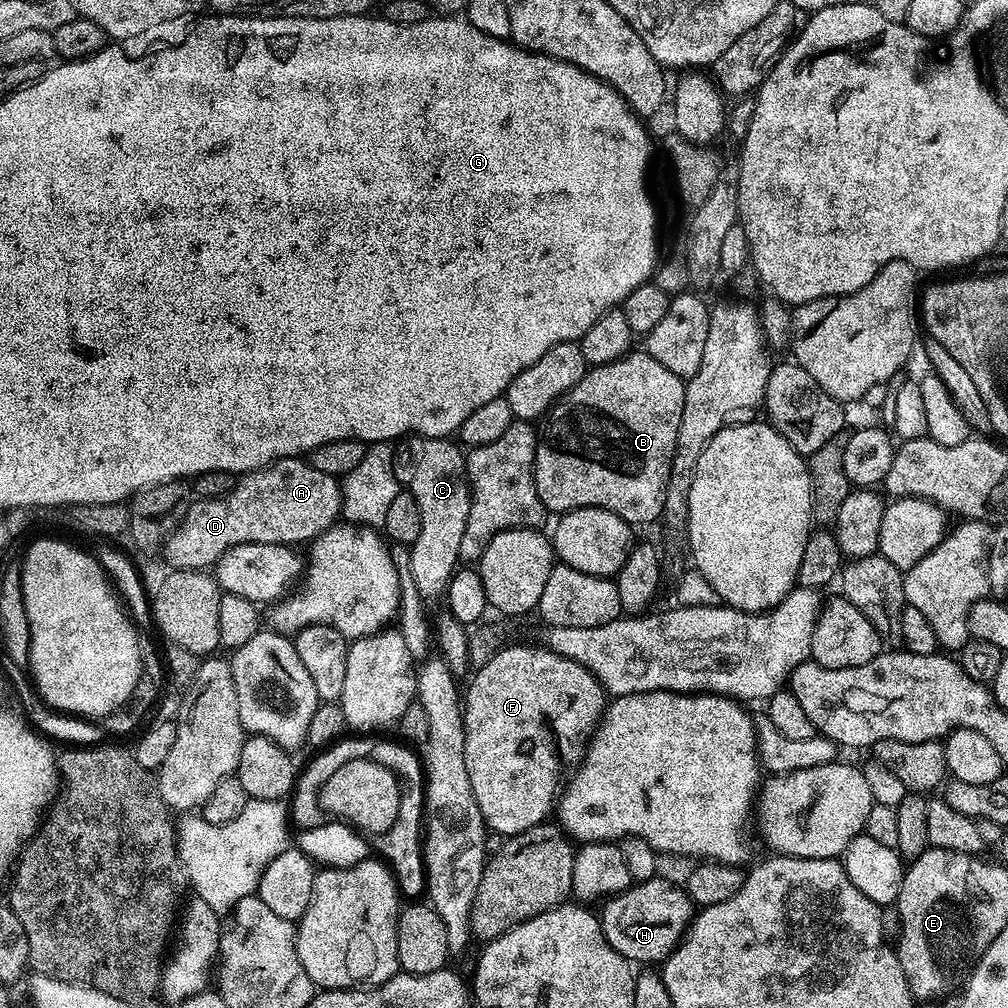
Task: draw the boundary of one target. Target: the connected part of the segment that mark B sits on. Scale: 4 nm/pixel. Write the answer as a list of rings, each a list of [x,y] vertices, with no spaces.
[[[647,350],[629,351],[627,356],[618,358],[609,364],[598,364],[589,367],[575,386],[557,403],[553,404],[543,421],[544,429],[541,427],[536,441],[536,489],[538,498],[543,502],[549,513],[563,514],[573,512],[575,508],[601,508],[610,510],[610,514],[618,514],[627,524],[639,526],[639,524],[652,524],[661,519],[664,514],[664,503],[666,502],[666,482],[670,482],[672,473],[672,459],[674,458],[674,446],[678,442],[678,425],[682,423],[682,406],[684,405],[685,381],[678,374],[666,370],[658,358],[654,358]]]

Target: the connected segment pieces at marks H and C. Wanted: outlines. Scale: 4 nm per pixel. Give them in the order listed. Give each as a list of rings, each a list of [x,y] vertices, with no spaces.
[[[653,878],[650,880],[642,880],[633,883],[632,887],[611,895],[603,901],[604,909],[599,909],[600,925],[606,934],[606,938],[610,942],[610,946],[614,946],[614,950],[618,950],[618,954],[622,954],[629,962],[635,962],[640,966],[652,966],[657,962],[663,961],[671,954],[679,944],[684,933],[688,931],[688,926],[692,922],[694,915],[694,905],[692,899],[688,897],[688,893],[683,887],[671,884],[668,880],[660,880],[661,878]]]
[[[409,435],[395,445],[394,474],[401,489],[418,502],[422,513],[422,531],[410,545],[410,574],[425,601],[443,597],[448,591],[452,573],[461,563],[462,536],[472,506],[472,486],[468,481],[468,462],[461,445],[452,438]]]

